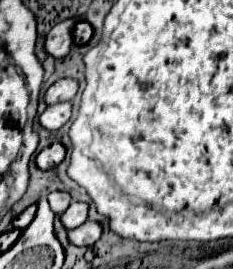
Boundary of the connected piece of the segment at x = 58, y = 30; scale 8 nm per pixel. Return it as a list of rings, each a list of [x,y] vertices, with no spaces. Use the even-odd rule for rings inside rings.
[[[71,17],[65,19],[61,23],[57,23],[45,37],[45,49],[49,55],[53,55],[55,59],[61,59],[69,53],[71,45],[73,45],[73,25],[81,21],[81,17]]]

